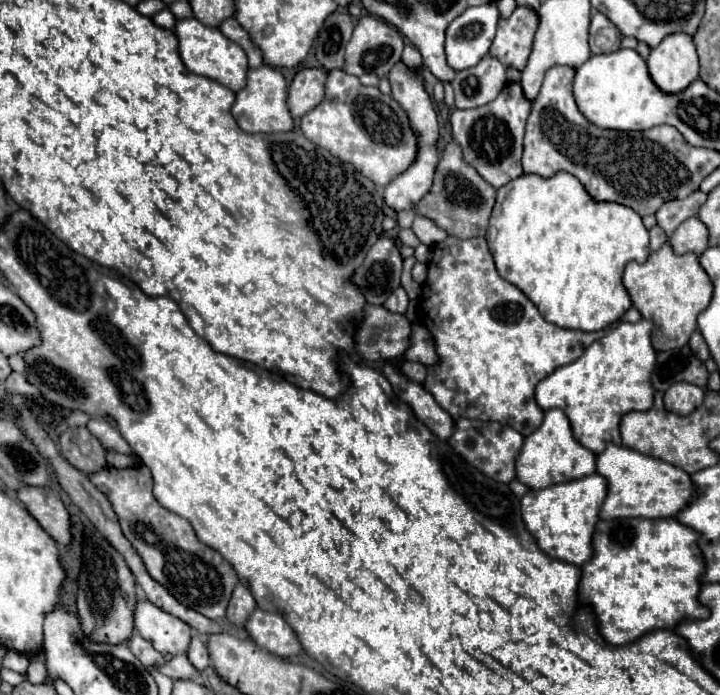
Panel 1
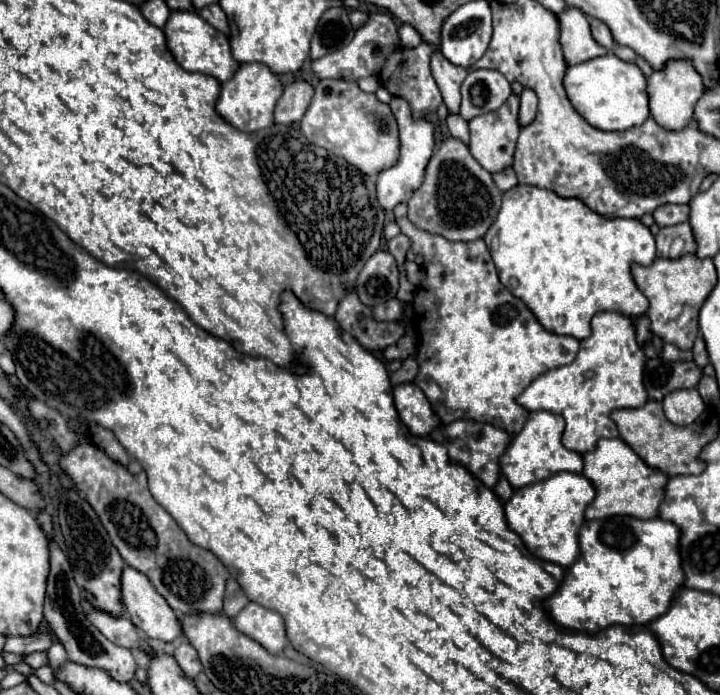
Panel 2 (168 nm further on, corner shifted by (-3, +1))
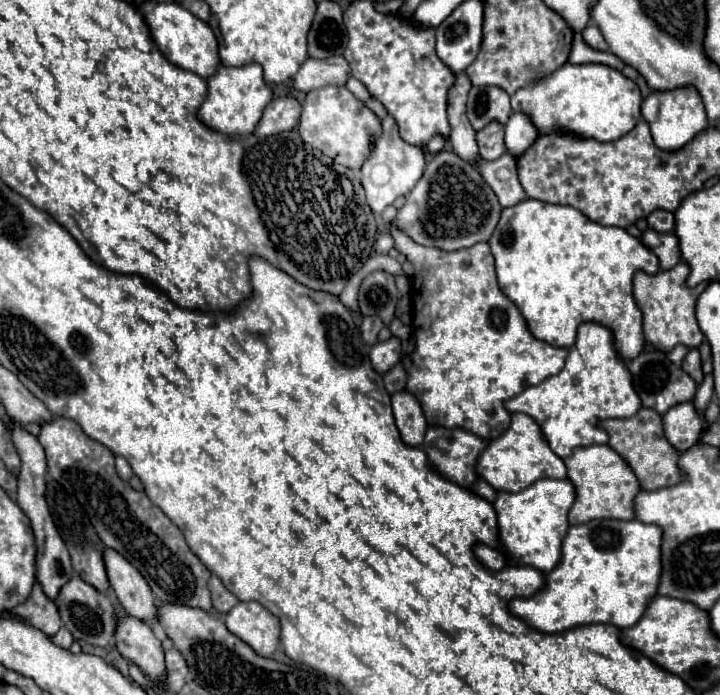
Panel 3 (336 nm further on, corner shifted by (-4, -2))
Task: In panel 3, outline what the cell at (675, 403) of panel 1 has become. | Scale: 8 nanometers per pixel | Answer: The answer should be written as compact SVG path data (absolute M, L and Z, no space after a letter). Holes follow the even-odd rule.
M680 403L662 417L662 425L668 443L682 455L698 443L698 435L702 431L702 417L692 403Z

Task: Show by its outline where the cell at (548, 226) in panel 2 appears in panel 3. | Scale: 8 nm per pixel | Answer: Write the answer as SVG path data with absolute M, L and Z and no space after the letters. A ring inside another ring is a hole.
M524 199L514 207L502 211L502 217L490 237L490 249L496 259L496 275L504 295L520 309L530 333L554 347L572 347L576 329L584 321L594 321L612 331L616 353L622 361L634 359L644 349L642 313L632 297L632 277L636 271L658 273L658 257L628 235L620 227L602 227L586 219L578 209L564 205L550 205L536 199Z

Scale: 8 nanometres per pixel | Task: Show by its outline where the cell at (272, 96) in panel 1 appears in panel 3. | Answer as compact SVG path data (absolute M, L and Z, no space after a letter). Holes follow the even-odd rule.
M258 63L242 67L224 67L220 65L214 75L206 79L208 91L198 107L198 119L224 135L250 135L258 125L264 107L272 101L272 91L262 79L262 67Z

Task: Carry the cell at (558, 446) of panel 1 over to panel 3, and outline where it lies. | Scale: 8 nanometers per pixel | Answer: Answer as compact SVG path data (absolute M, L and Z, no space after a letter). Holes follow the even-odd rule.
M512 415L510 429L504 431L498 439L488 443L488 447L478 457L478 467L474 469L496 491L510 491L510 493L522 491L534 481L544 477L552 477L552 479L566 477L564 461L558 459L554 451L550 451L548 443L542 439L542 431L538 431L538 425L528 415Z

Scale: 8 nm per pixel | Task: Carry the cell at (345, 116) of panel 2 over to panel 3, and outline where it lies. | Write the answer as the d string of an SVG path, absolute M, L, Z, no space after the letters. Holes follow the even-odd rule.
M326 85L306 93L298 131L304 143L312 145L322 155L334 159L334 163L344 165L348 169L360 169L370 155L370 141L376 135L380 135L382 125L378 117L362 101L358 101L346 87Z

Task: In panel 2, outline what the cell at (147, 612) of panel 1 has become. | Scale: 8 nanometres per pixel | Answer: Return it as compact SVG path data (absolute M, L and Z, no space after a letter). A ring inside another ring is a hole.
M125 566L125 570L123 570L123 576L121 576L121 600L123 600L123 606L125 606L131 622L141 632L145 632L145 636L161 640L161 642L175 642L175 640L183 638L181 636L181 622L179 622L177 614L173 612L173 608L169 608L165 598L151 586L147 576L137 572L135 568Z

